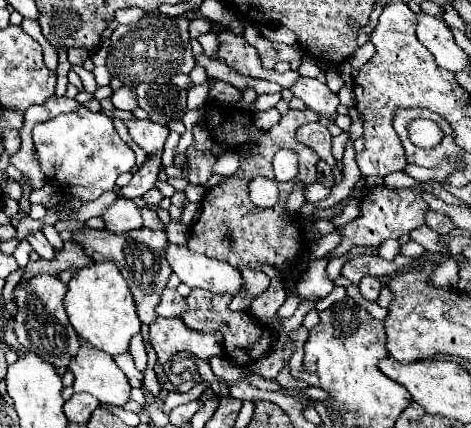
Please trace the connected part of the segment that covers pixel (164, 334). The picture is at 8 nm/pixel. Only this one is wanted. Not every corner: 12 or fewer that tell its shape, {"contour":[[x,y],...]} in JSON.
{"contour":[[158,318],[150,342],[160,364],[182,350],[218,356],[222,332]]}

